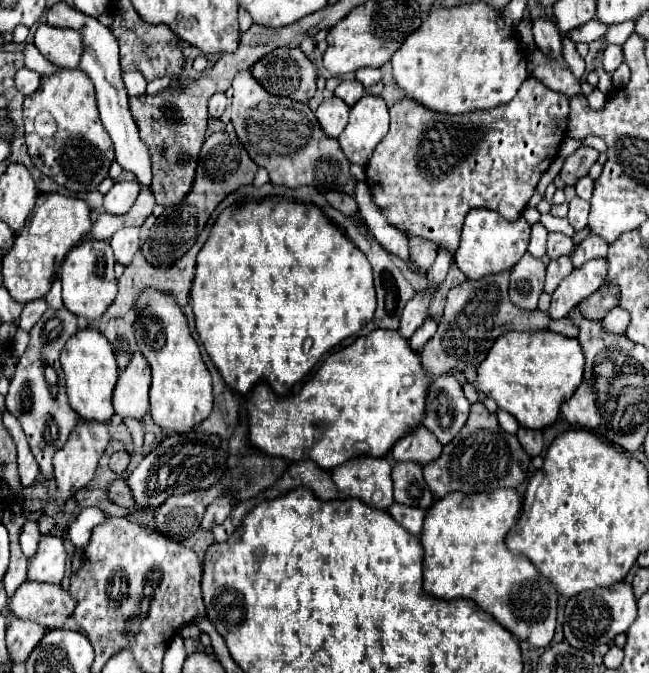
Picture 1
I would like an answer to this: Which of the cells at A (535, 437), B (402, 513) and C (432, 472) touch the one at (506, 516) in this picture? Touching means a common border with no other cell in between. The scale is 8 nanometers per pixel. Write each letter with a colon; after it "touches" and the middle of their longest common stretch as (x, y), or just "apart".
A: apart
B: touches (423, 522)
C: touches (474, 492)

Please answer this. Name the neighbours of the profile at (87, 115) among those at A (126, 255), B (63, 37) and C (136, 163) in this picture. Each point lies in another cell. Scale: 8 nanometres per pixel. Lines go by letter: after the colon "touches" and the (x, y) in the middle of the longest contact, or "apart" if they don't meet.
A: apart
B: touches (70, 68)
C: touches (97, 110)

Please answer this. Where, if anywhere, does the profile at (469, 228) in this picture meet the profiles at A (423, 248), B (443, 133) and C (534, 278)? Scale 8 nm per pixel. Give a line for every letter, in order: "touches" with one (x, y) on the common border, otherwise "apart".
A: apart
B: touches (477, 208)
C: touches (518, 260)

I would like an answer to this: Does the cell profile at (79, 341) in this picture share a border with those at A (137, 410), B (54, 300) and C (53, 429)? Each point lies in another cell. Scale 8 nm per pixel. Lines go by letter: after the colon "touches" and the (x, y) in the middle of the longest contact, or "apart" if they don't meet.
A: touches (112, 395)
B: apart
C: touches (65, 378)

